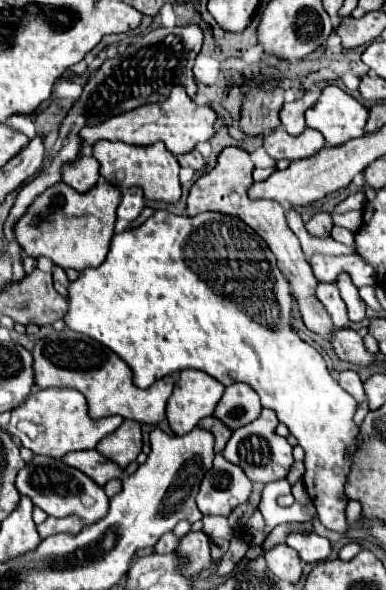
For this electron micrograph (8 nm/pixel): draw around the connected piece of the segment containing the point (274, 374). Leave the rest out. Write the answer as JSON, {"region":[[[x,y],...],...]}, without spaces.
{"region":[[[155,211],[143,225],[139,225],[135,229],[127,229],[127,231],[115,235],[105,261],[95,269],[85,269],[79,275],[79,279],[69,285],[69,313],[65,315],[65,323],[67,323],[69,329],[79,331],[79,333],[107,345],[113,353],[117,353],[129,365],[129,369],[133,373],[133,383],[139,389],[147,389],[155,381],[159,381],[161,377],[173,375],[173,373],[183,371],[183,369],[205,371],[207,375],[211,375],[213,379],[223,383],[225,387],[231,385],[231,383],[251,385],[255,389],[255,393],[259,395],[261,405],[265,409],[275,411],[277,419],[287,425],[289,433],[303,447],[303,451],[305,451],[305,477],[303,477],[303,481],[307,485],[307,493],[309,493],[311,501],[317,507],[319,521],[331,531],[345,533],[345,531],[349,531],[349,527],[347,527],[347,521],[345,521],[347,501],[345,501],[343,485],[345,485],[345,479],[351,471],[351,459],[345,455],[345,451],[347,451],[349,445],[357,445],[359,427],[353,423],[353,415],[355,415],[357,405],[355,405],[355,399],[331,377],[323,357],[311,345],[307,345],[305,341],[299,339],[299,335],[291,327],[291,319],[293,319],[293,295],[291,295],[291,289],[289,289],[289,281],[285,281],[285,275],[279,271],[271,249],[269,247],[265,249],[265,241],[253,229],[249,229],[249,225],[245,225],[241,219],[221,215],[221,213],[199,213],[195,217],[177,217],[169,211]]]}

